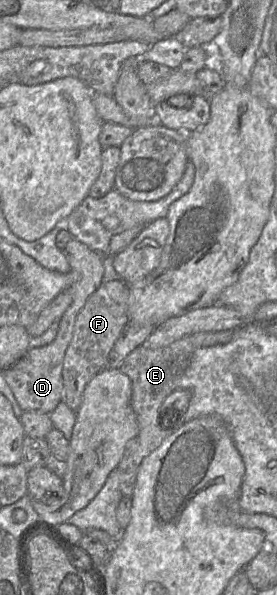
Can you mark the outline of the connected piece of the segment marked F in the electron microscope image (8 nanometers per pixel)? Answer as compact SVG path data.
M123 280L102 282L77 315L73 337L66 350L62 368L63 401L74 412L81 406L87 384L107 367L109 353L129 322L129 297L130 288Z

